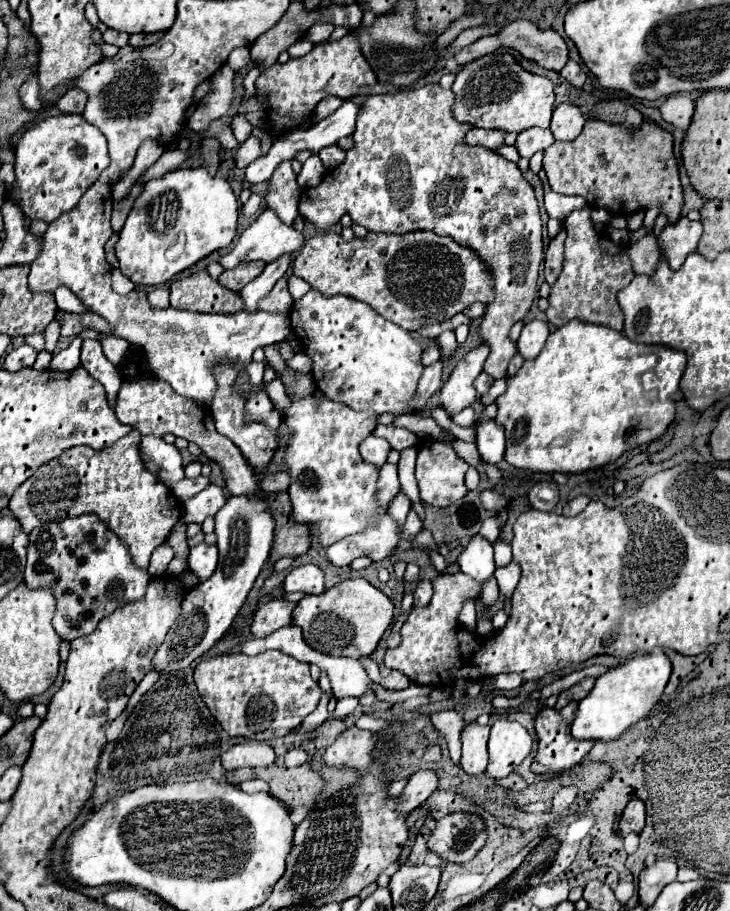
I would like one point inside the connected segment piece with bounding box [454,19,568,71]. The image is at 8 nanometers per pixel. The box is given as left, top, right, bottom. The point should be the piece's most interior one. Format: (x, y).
(547, 48)

